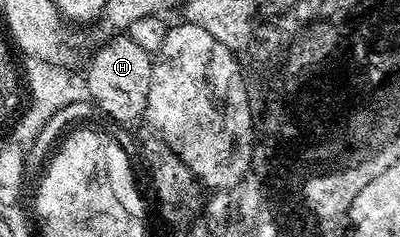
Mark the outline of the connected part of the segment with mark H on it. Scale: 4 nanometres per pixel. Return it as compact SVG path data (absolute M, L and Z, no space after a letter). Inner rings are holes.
M117 34L106 40L109 41L90 58L89 69L83 72L87 87L91 90L91 101L121 124L137 119L140 121L145 115L147 94L151 90L154 57L136 42L131 42L127 34Z

